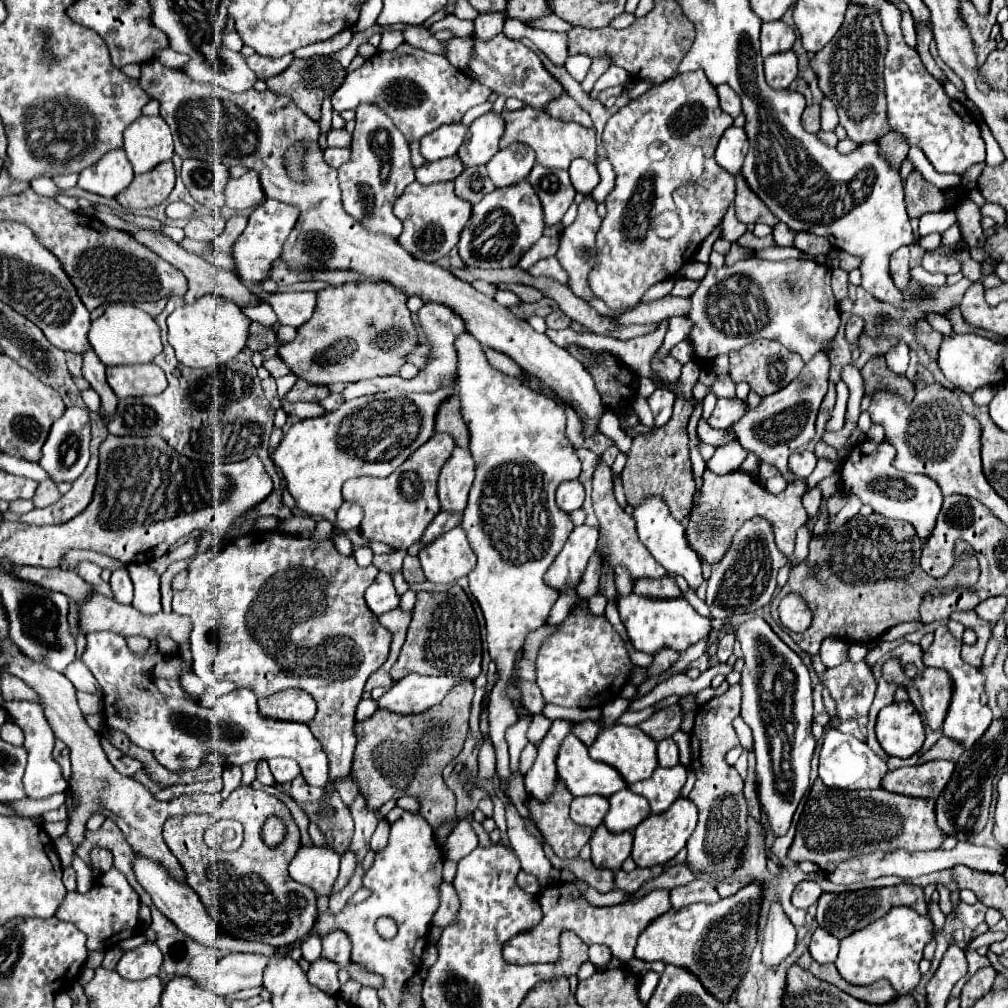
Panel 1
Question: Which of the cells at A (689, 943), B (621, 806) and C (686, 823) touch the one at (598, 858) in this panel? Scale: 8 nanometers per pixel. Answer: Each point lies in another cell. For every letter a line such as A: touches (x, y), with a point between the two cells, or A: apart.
A: apart
B: touches (615, 832)
C: touches (632, 843)

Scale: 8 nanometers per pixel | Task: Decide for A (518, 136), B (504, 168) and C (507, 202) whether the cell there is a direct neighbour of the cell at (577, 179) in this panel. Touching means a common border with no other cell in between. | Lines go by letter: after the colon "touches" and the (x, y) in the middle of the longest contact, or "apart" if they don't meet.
A: touches (582, 158)
B: apart
C: apart

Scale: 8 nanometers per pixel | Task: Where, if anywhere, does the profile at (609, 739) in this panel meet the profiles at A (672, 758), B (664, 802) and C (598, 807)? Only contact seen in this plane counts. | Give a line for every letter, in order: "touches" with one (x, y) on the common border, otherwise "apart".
A: touches (656, 754)
B: touches (645, 778)
C: apart

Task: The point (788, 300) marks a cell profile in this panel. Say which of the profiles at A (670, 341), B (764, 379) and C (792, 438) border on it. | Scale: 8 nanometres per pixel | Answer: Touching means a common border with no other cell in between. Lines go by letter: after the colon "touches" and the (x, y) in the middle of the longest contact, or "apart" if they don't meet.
A: touches (693, 324)
B: touches (772, 340)
C: touches (815, 355)

